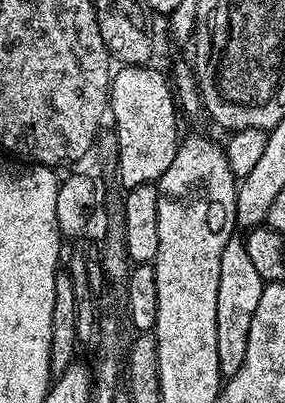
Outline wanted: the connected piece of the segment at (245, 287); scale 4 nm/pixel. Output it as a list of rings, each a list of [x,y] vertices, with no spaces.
[[[231,237],[226,243],[226,251],[222,251],[222,267],[218,267],[218,371],[221,378],[230,379],[238,375],[238,371],[242,371],[242,363],[246,363],[250,322],[254,319],[258,299],[262,299],[265,284],[250,255],[246,255],[244,237]]]

